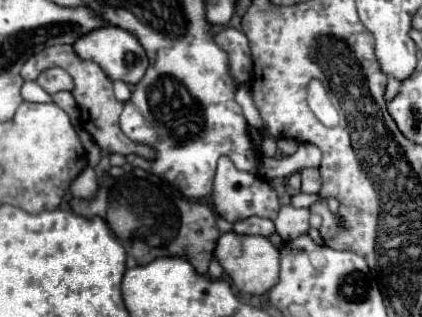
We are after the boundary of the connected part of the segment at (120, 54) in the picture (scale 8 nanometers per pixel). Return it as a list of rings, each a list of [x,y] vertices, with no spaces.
[[[119,26],[97,28],[97,32],[89,32],[89,36],[81,36],[81,40],[73,44],[73,48],[77,48],[77,56],[85,56],[85,60],[93,60],[101,64],[101,68],[105,68],[105,74],[111,80],[123,80],[127,84],[137,84],[143,78],[145,70],[149,68],[149,58],[141,42]]]

